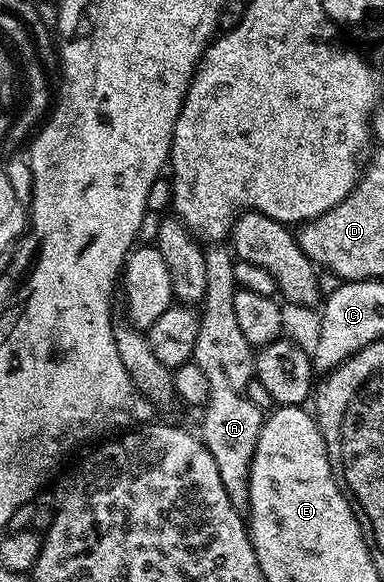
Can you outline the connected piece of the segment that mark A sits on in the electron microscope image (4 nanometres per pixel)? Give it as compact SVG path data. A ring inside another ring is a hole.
M211 244L204 249L206 292L201 301L199 333L193 361L201 368L208 382L208 400L203 413L203 445L217 462L221 486L229 494L229 502L240 514L247 512L249 502L249 470L257 448L257 438L263 429L264 409L258 408L247 396L249 382L255 376L255 358L245 334L241 334L237 314L233 311L233 294L236 290L235 260L230 249L223 244Z

